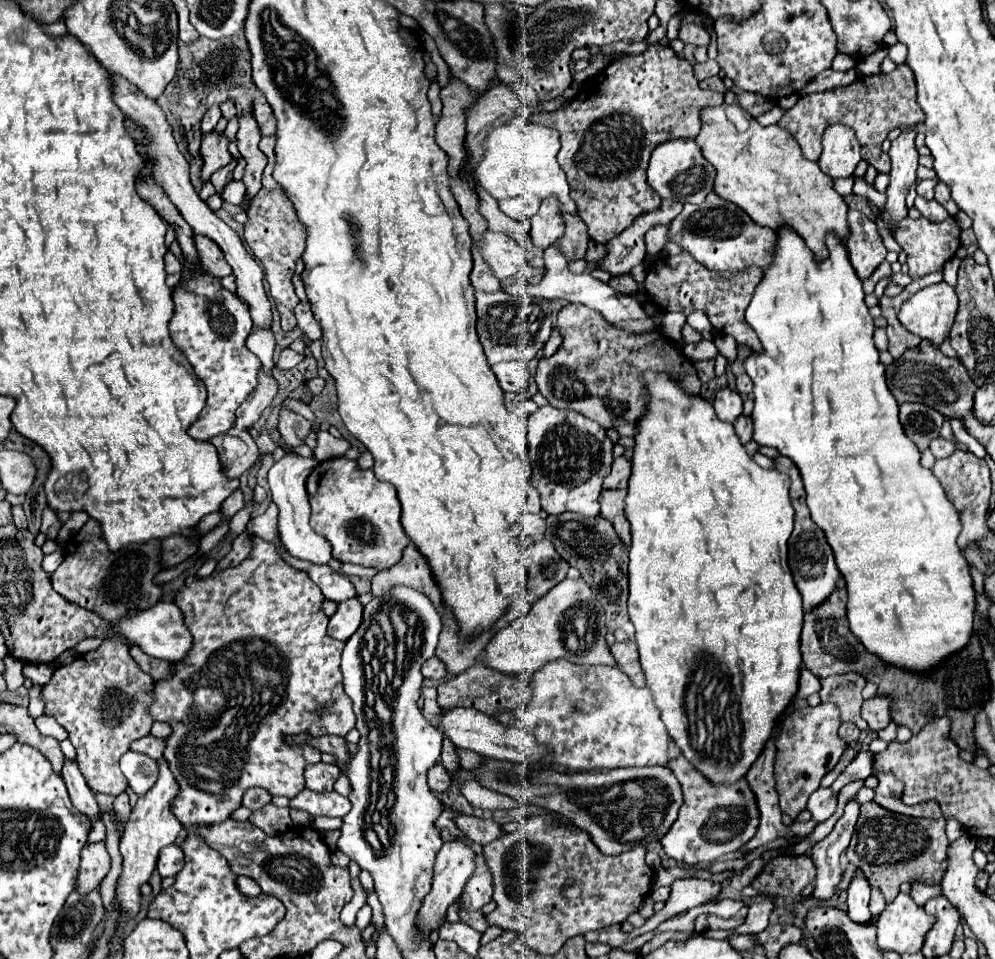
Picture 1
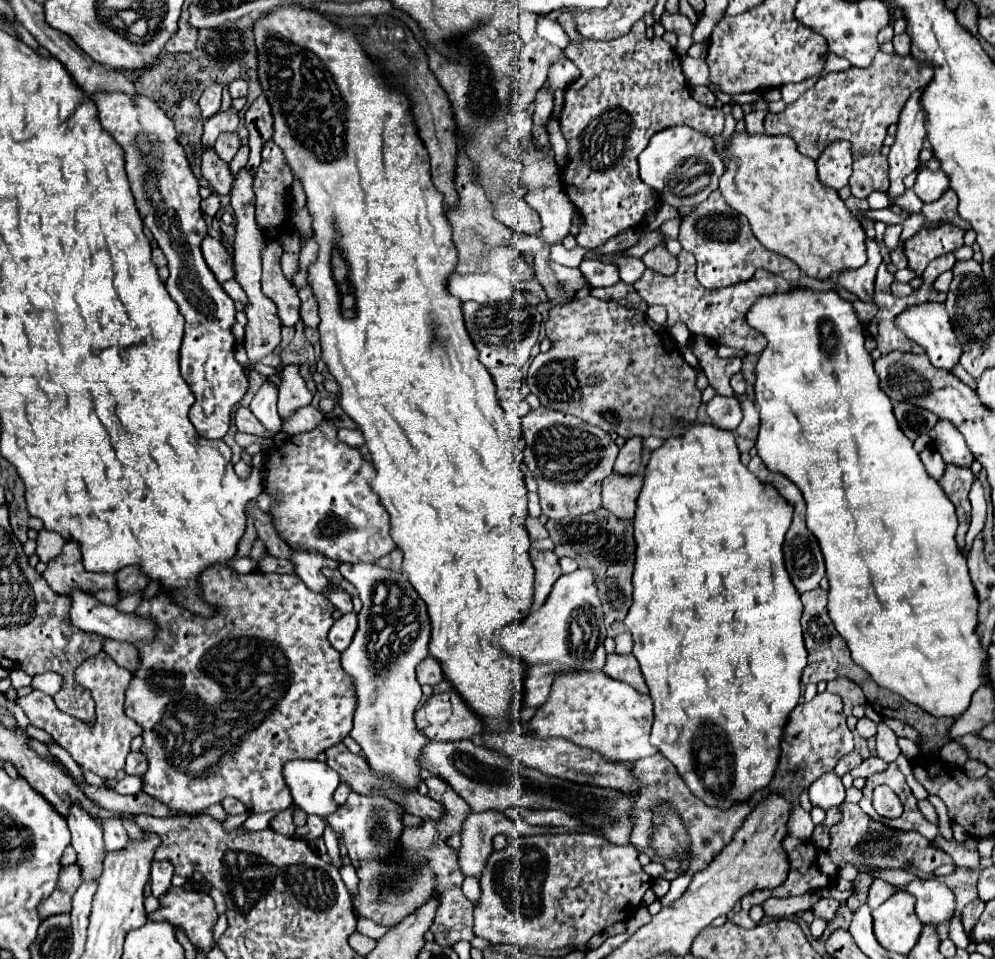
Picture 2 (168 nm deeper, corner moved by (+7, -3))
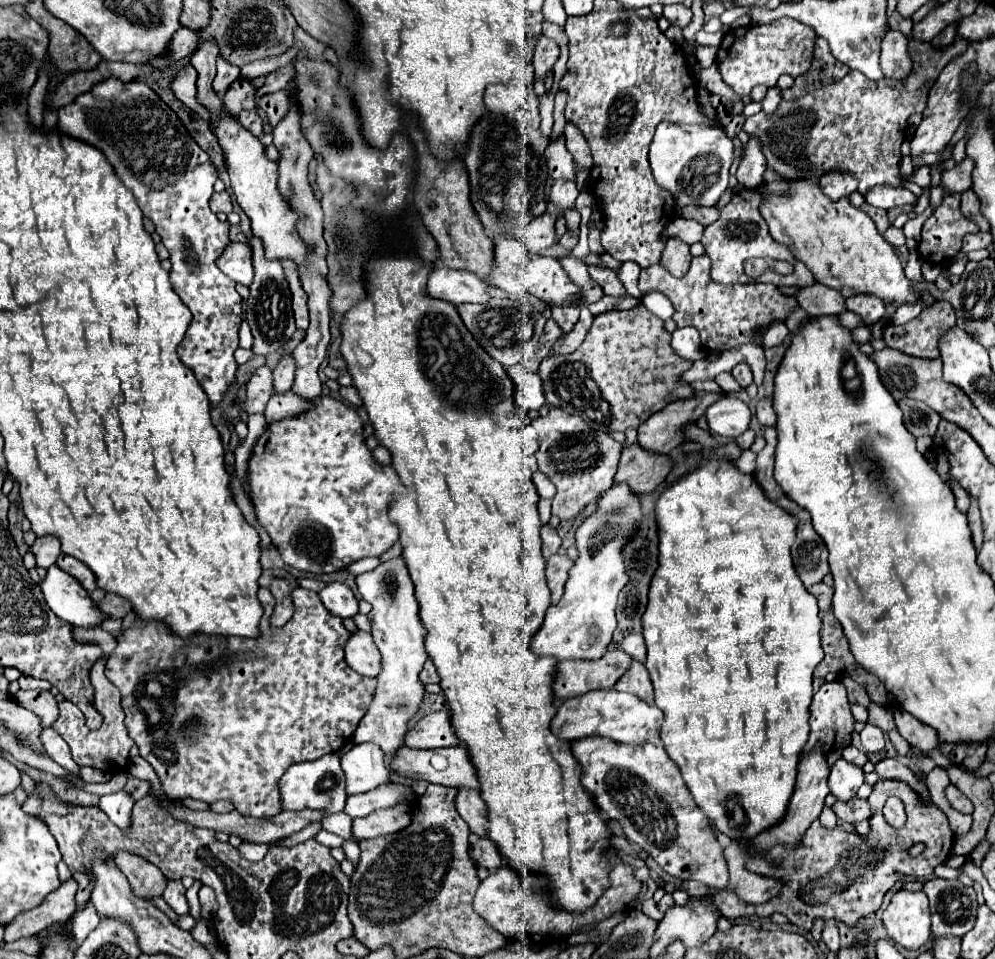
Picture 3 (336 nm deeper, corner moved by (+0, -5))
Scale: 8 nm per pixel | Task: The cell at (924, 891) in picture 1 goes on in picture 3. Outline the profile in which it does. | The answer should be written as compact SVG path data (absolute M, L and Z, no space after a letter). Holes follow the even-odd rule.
M933 877L925 881L923 891L931 905L933 937L961 937L975 925L977 897L973 887L965 887L959 881Z

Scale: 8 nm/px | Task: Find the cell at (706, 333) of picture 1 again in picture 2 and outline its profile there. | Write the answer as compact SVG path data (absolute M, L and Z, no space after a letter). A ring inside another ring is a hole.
M676 323L676 325L668 327L668 331L670 331L670 335L676 339L676 343L678 343L680 347L686 347L686 345L688 345L688 341L690 341L690 331L688 331L688 327L686 327L684 323Z

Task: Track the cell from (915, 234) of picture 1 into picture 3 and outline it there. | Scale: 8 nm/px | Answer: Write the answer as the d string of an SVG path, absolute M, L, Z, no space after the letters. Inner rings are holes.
M947 195L923 223L917 251L923 261L943 265L957 257L967 233L979 233L979 227L973 221L967 221L959 211L959 195Z

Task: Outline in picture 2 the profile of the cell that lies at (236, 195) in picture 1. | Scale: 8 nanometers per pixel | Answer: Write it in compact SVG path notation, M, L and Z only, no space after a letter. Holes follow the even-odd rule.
M206 147L202 153L202 175L208 179L210 187L218 195L228 195L232 187L232 173L228 163L218 157L214 147Z

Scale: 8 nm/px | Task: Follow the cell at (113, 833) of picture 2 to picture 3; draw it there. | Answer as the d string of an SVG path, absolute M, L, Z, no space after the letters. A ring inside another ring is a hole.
M119 849L119 853L115 853L115 865L129 879L131 889L137 897L151 899L163 893L167 879L159 869L155 869L155 865L151 865L143 857Z

